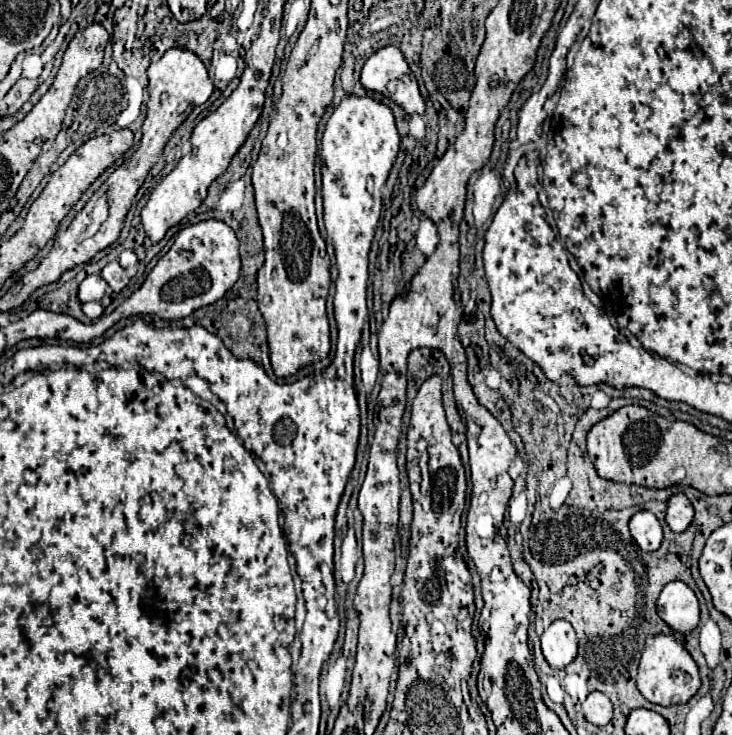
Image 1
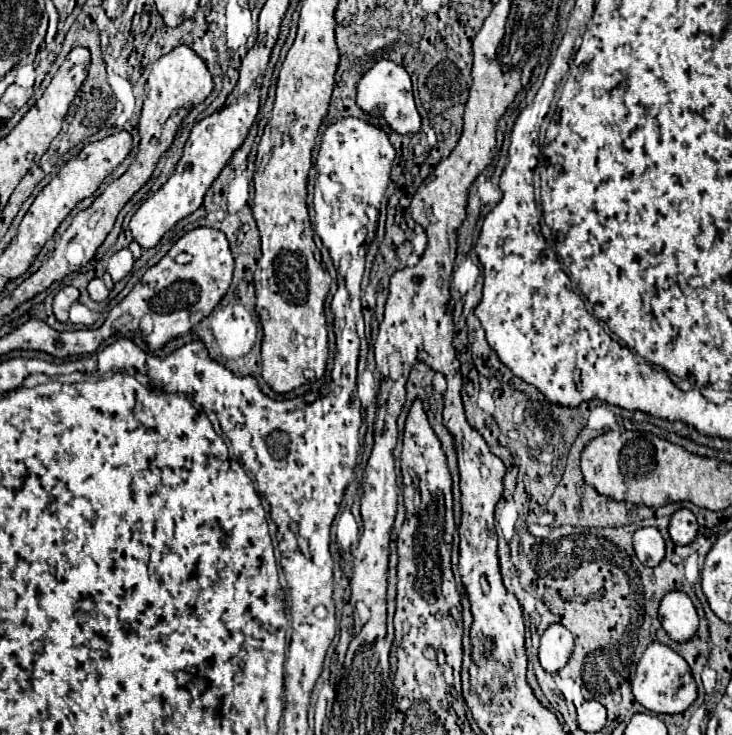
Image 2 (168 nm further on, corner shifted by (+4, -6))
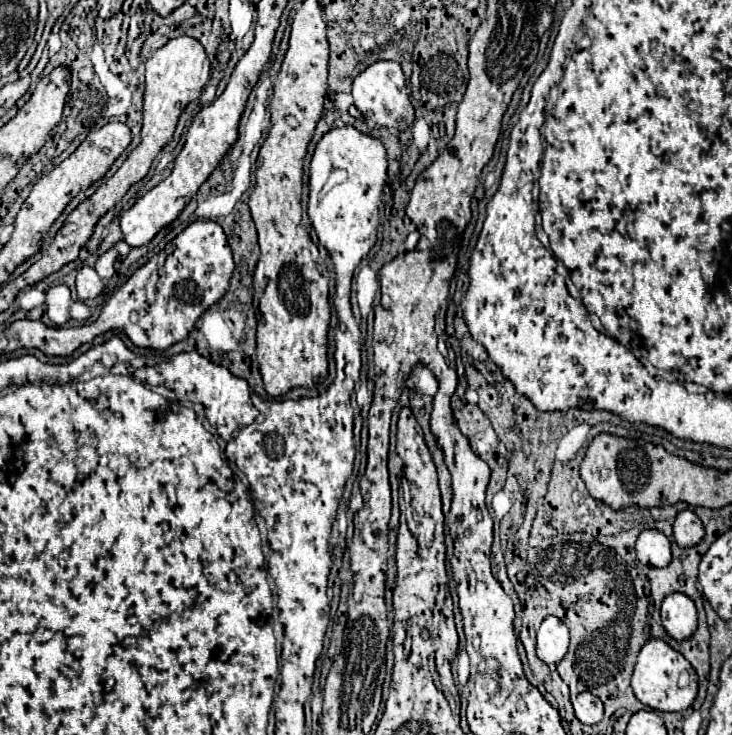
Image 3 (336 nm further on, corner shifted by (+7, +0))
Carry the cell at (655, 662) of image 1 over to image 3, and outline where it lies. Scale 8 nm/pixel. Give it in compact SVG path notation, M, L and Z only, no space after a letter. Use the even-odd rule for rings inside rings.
M649 639L641 647L631 677L631 687L635 697L655 711L683 711L697 697L697 681L693 677L691 663L679 651L671 649L663 639Z

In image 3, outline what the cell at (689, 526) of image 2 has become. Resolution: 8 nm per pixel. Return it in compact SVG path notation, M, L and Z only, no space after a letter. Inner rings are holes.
M685 509L675 517L673 537L675 537L675 543L679 547L693 547L693 545L697 545L701 541L703 535L705 535L703 523L693 511Z

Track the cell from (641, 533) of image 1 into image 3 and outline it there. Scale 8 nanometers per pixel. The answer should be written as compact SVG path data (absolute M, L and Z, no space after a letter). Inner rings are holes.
M643 529L637 539L637 559L649 567L665 567L671 561L671 543L657 529Z

